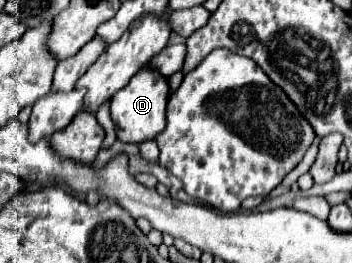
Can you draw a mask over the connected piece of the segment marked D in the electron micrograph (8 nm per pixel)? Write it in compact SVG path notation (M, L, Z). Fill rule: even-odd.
M143 66L139 74L135 74L131 82L123 86L119 92L115 92L111 98L111 118L115 122L117 138L123 142L137 144L159 134L159 130L163 130L165 126L167 98L169 98L169 80L151 66Z

